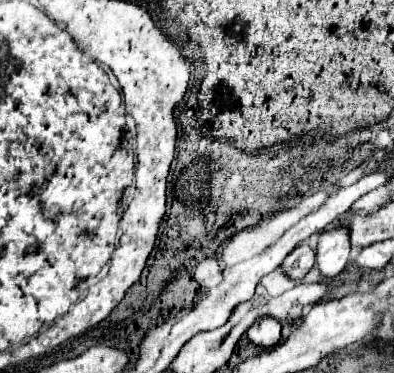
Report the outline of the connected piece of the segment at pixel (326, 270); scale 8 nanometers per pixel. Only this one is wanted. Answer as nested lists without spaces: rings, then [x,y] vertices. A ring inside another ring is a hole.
[[[328,228],[316,244],[316,266],[320,276],[336,278],[350,260],[350,242],[346,228]]]

